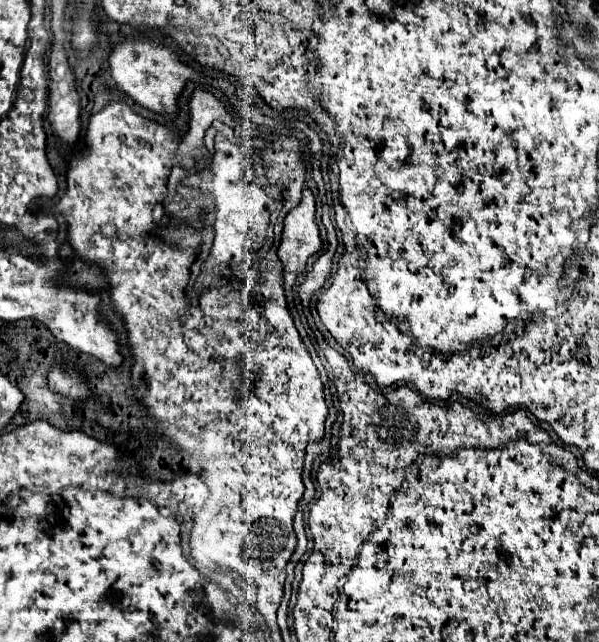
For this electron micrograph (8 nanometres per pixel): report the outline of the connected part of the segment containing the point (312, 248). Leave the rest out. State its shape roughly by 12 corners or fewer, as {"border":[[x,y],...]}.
{"border":[[315,197],[301,203],[285,217],[279,259],[285,291],[305,273],[309,257],[323,247],[315,223]]}

